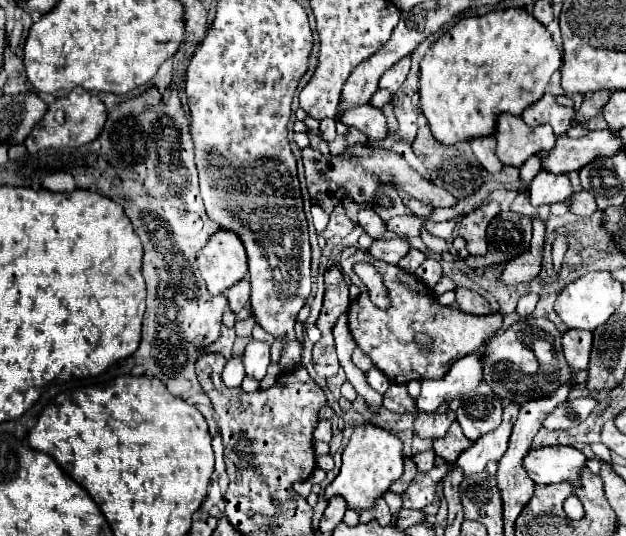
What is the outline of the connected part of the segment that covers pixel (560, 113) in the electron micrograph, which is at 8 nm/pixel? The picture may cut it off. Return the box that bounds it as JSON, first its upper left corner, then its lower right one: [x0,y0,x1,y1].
[522,93,574,135]

